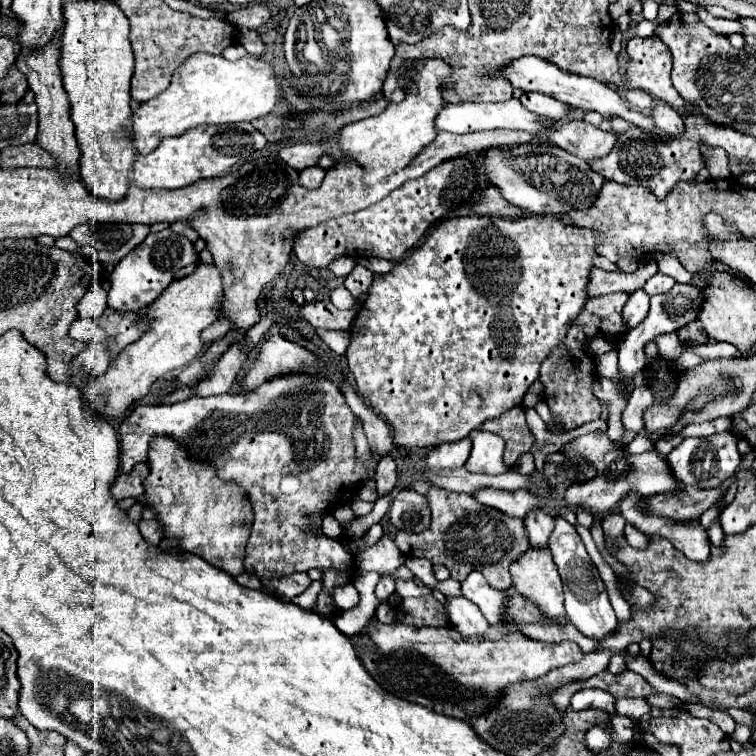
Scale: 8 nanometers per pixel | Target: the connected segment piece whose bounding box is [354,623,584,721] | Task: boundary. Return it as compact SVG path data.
M374 623L366 629L376 643L376 653L364 651L354 645L368 673L378 685L392 695L420 703L434 713L470 721L490 709L494 709L504 689L546 675L550 669L576 663L584 657L582 649L574 641L548 643L536 641L522 633L510 633L498 641L486 641L480 637L462 637L452 627L408 627L408 625L384 625Z

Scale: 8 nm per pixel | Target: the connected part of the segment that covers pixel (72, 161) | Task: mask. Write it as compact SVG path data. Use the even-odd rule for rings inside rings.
M62 27L56 29L52 41L40 49L32 49L28 53L18 53L16 67L26 75L30 89L36 93L36 105L40 107L40 129L36 135L36 143L48 149L52 155L60 159L58 169L78 173L80 151L74 137L74 123L70 119L70 101L62 87L62 69L60 69L60 49L62 49Z

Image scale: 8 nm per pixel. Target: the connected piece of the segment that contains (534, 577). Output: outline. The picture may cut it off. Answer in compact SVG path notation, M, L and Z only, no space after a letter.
M530 549L520 561L512 563L510 573L514 589L534 603L544 617L560 623L566 621L562 581L548 549Z

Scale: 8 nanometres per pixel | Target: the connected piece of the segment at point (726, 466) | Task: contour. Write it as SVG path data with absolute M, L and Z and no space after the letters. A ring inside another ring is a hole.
M732 431L710 437L688 437L668 455L668 461L672 461L672 469L676 469L676 477L680 477L684 485L718 487L726 479L730 479L740 465L740 453L736 441L738 437Z

